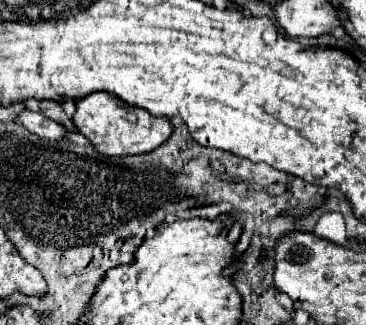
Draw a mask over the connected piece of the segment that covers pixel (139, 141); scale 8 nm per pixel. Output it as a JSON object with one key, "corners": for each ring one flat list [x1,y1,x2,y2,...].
{"corners":[[98,91,76,101,76,113,72,121,76,123,78,131,86,135,100,153,118,157,150,153,152,149,158,149,172,135,174,129,168,117,154,117,146,109,130,107,124,101,120,101,120,97,106,91]]}

